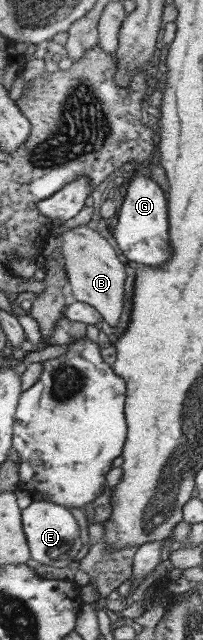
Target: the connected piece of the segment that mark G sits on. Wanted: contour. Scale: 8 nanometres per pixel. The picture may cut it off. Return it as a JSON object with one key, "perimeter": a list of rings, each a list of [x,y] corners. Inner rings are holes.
{"perimeter":[[[134,173],[130,181],[124,184],[124,195],[122,206],[120,206],[118,215],[118,225],[113,231],[114,238],[118,243],[118,247],[130,261],[135,261],[142,266],[161,266],[170,256],[170,224],[168,224],[168,202],[166,193],[151,178],[146,177],[142,173]]]}

